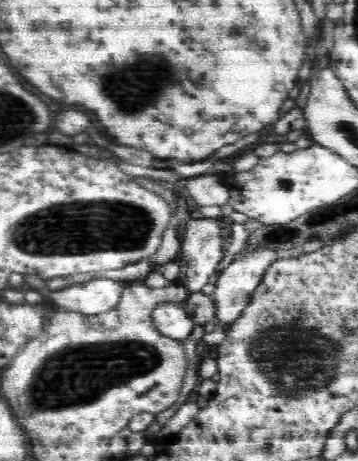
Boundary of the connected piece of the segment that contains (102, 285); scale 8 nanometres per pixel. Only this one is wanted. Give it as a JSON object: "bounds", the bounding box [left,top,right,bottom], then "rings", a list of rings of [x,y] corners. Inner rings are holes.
{"bounds":[52,274,126,316],"rings":[[[96,274],[89,276],[87,280],[85,283],[52,291],[52,302],[64,311],[88,316],[114,310],[120,302],[126,284]]]}

